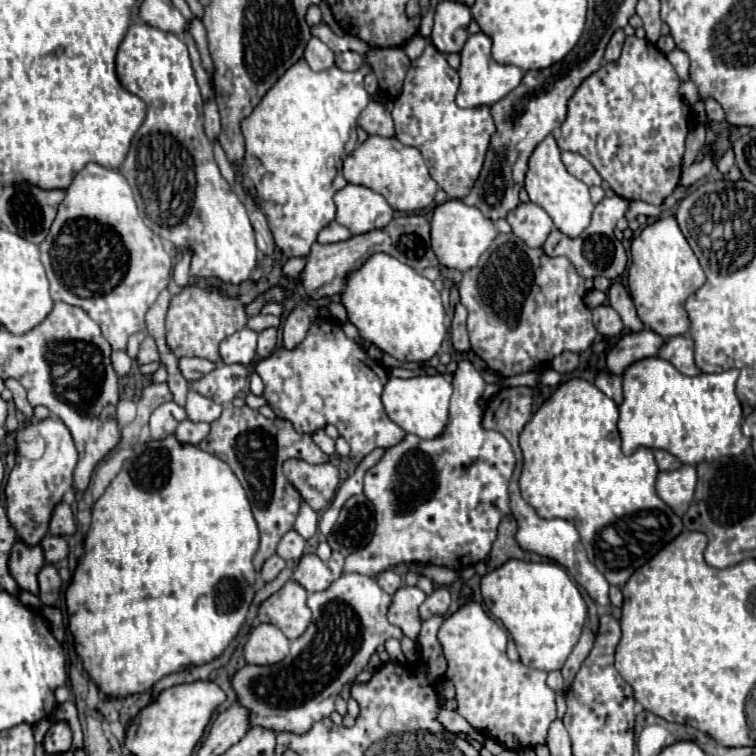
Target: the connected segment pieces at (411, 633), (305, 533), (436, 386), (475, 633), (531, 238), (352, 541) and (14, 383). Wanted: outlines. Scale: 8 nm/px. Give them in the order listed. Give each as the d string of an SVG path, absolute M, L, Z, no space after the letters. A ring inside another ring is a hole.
M401 587L393 595L393 605L389 609L389 623L397 625L409 639L417 639L421 629L419 607L425 601L425 591L419 587Z
M307 503L301 505L299 517L297 517L297 521L295 521L295 531L297 531L303 539L313 537L315 531L317 531L317 513L315 513Z
M437 373L433 377L399 379L391 377L383 389L383 405L391 421L395 421L405 433L413 433L421 439L435 439L445 433L449 423L449 399L453 393L452 375Z
M467 601L443 621L437 637L449 663L445 677L457 691L457 713L509 751L545 745L549 725L557 717L555 691L547 687L545 671L513 663L507 657L505 627L491 619L477 601Z
M521 203L507 215L513 235L523 239L529 247L543 247L553 229L551 217L535 203Z
M353 495L341 507L337 523L327 535L327 543L333 551L351 555L363 549L375 531L375 507L365 495Z
M7 379L5 385L11 389L11 393L13 393L13 401L15 401L17 409L25 415L25 419L33 419L33 417L35 417L35 415L33 415L33 407L29 405L29 401L27 401L27 397L25 397L25 389L23 389L23 385L21 385L17 379Z

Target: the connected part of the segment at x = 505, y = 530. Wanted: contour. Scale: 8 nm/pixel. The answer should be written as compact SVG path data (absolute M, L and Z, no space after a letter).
M507 515L501 525L499 525L499 535L493 543L493 549L489 553L489 565L491 567L501 567L505 561L509 559L523 559L523 561L539 561L539 555L523 551L517 541L515 541L515 533L517 533L517 521Z

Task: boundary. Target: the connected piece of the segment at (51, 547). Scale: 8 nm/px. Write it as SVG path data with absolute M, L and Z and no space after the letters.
M45 535L41 539L41 547L43 547L47 563L57 565L59 561L67 557L67 539L61 535Z

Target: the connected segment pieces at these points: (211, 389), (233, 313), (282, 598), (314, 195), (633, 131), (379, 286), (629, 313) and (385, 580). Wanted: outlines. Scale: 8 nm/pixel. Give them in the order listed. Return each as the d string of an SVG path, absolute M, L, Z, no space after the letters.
M219 363L213 373L205 375L199 381L193 381L191 389L195 389L201 395L213 397L217 403L225 405L231 403L233 397L237 397L245 389L247 377L249 377L249 369L245 365Z
M191 285L191 287L183 287L179 293L171 297L165 323L167 323L169 349L177 357L201 357L217 363L221 361L217 345L223 341L223 337L229 337L231 333L245 327L247 313L241 301L233 297L225 297L211 289L201 289L197 285Z
M287 581L277 595L271 595L263 607L259 607L259 621L279 627L287 639L297 639L303 635L311 621L311 611L305 603L307 591L295 583Z
M301 59L285 71L277 85L273 85L261 99L257 109L241 123L245 135L243 171L257 189L257 199L267 215L275 245L285 257L309 257L317 233L335 219L333 195L347 185L342 163L358 146L357 117L369 103L363 79L371 71L373 69L369 69L369 63L365 61L363 67L353 73L341 71L337 65L315 73L309 69L307 61Z
M633 35L625 39L621 57L613 63L601 65L599 71L589 75L569 99L569 113L561 125L557 145L561 151L577 151L583 155L619 197L661 205L663 199L679 185L685 139L691 125L693 113L679 93L679 77L675 69L651 41Z
M387 253L371 255L359 271L349 275L349 281L341 293L341 303L347 309L349 321L359 329L359 335L401 363L419 363L433 359L439 353L443 339L447 337L445 307L441 301L441 293L433 287L429 279L421 277L409 265L397 261Z
M613 283L609 287L609 303L621 315L621 319L623 319L623 323L625 323L625 327L629 331L637 333L637 331L645 329L645 325L637 317L637 309L635 309L635 305L631 301L631 295L627 293L627 289L621 283Z
M383 571L383 573L377 575L377 583L385 593L393 595L401 587L401 577L397 573L393 573L393 571Z

